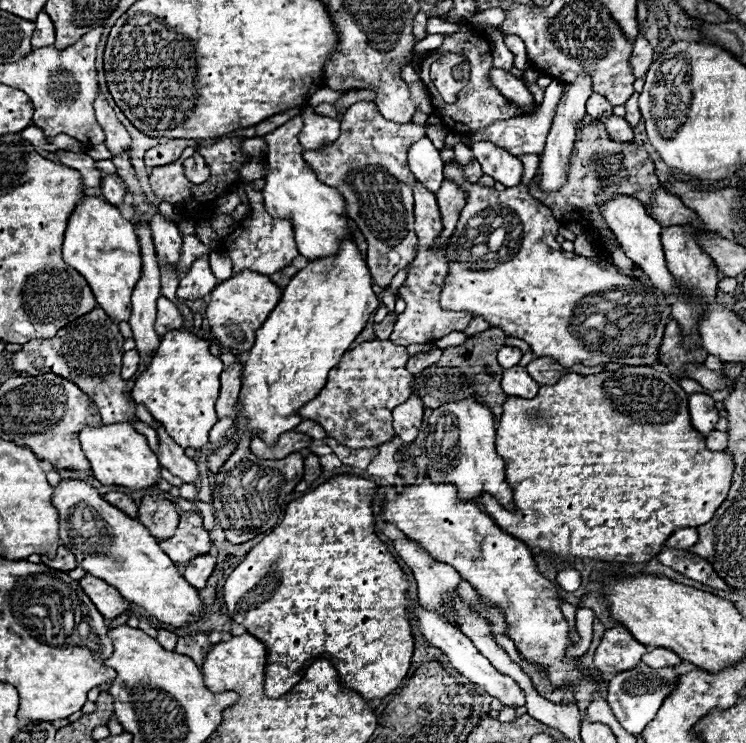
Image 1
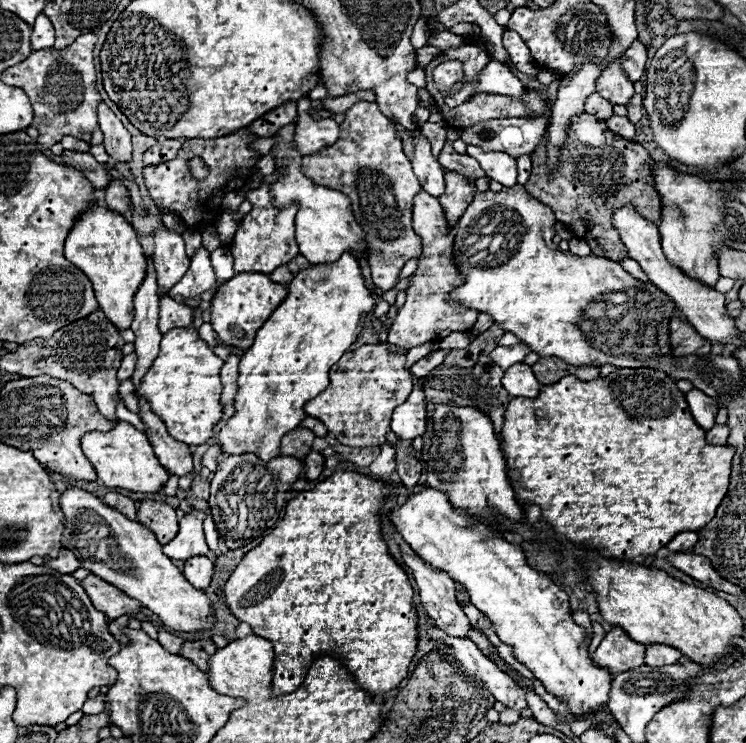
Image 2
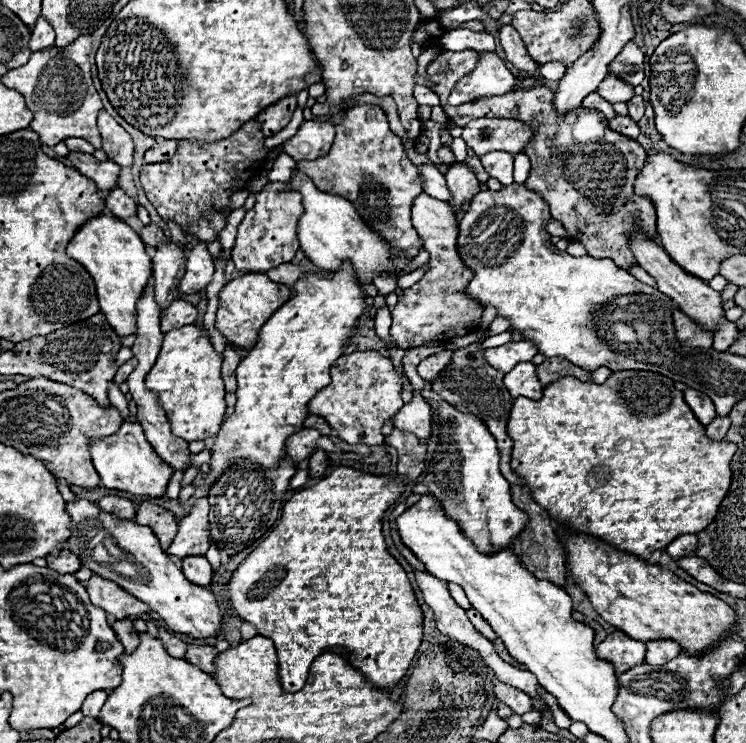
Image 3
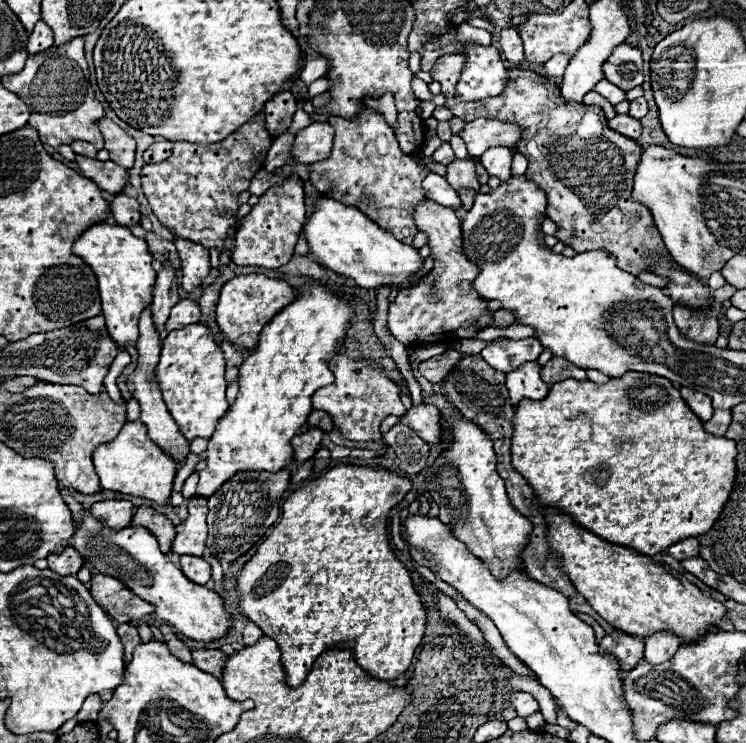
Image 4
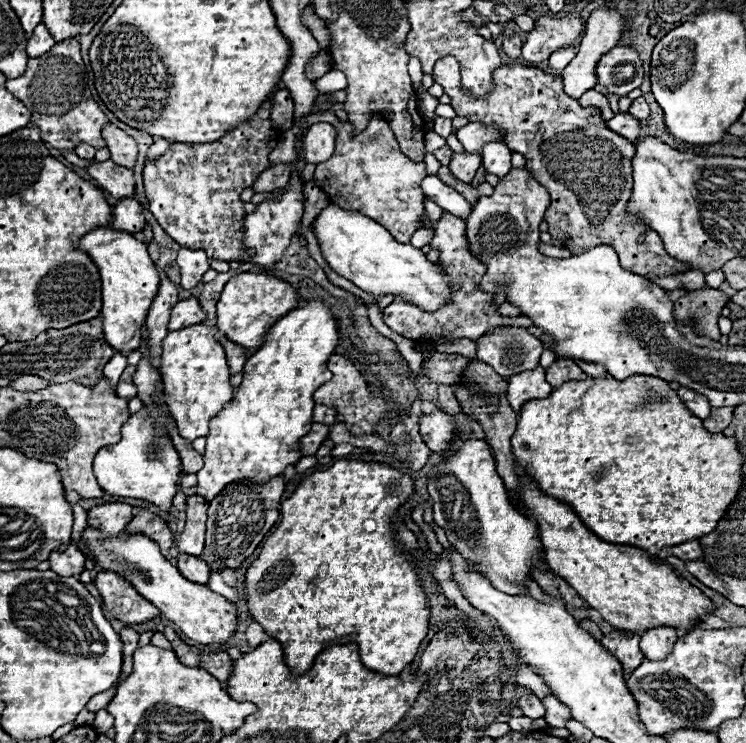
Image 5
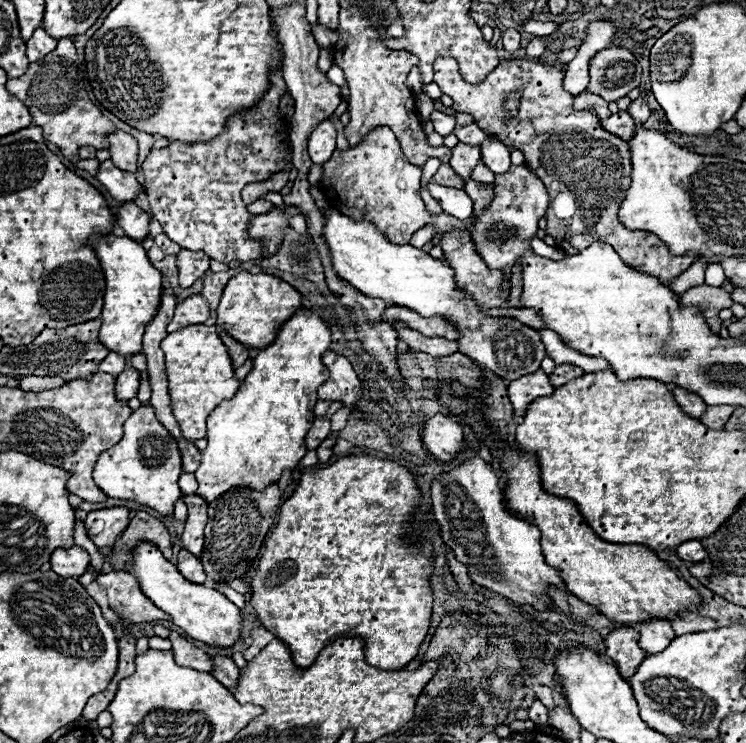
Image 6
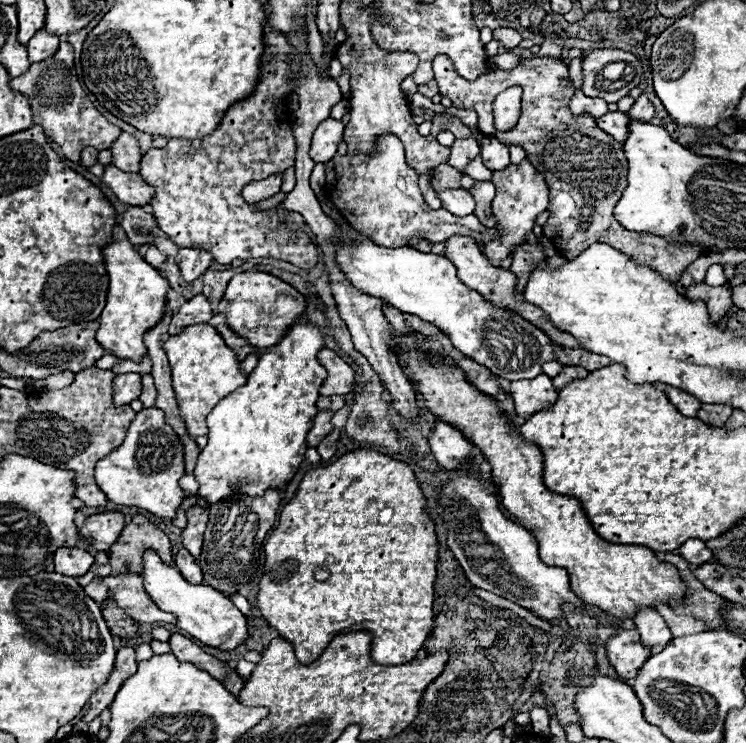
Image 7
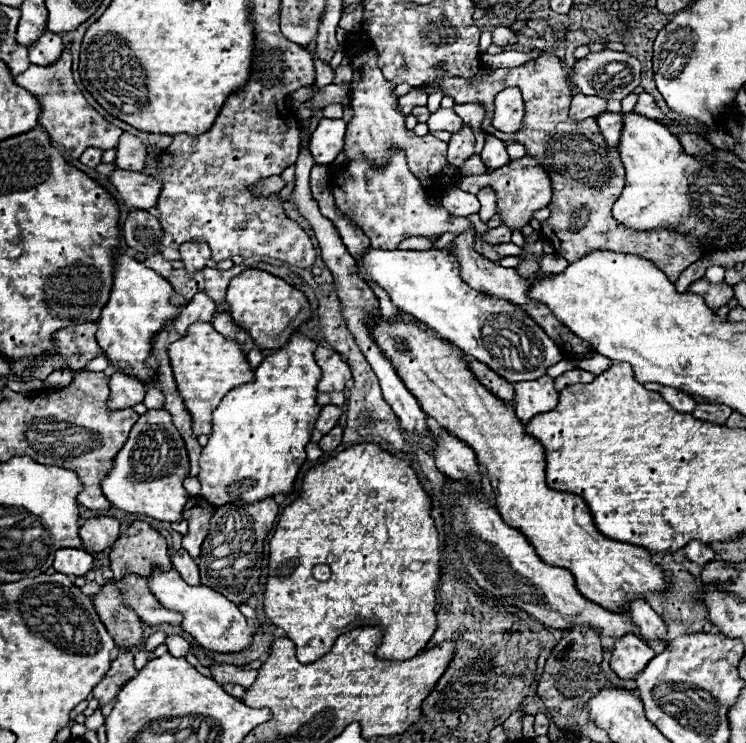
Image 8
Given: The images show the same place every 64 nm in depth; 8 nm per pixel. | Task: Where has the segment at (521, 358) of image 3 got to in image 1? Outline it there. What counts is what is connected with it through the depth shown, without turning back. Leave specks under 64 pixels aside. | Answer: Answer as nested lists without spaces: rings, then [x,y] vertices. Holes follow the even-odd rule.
[[[504,346],[504,348],[500,348],[500,352],[498,352],[498,364],[500,364],[502,368],[512,368],[512,366],[516,366],[516,364],[520,362],[520,358],[522,358],[522,350],[520,350],[520,348],[514,348],[514,346]]]

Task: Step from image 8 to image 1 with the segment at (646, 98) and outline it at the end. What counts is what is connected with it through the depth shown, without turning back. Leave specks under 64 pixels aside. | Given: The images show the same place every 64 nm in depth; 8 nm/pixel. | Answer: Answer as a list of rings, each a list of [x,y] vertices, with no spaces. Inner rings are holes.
[[[634,92],[632,96],[630,96],[630,100],[628,100],[628,104],[626,104],[626,120],[628,120],[628,124],[632,124],[632,126],[636,126],[640,120],[642,120],[642,114],[640,114],[640,108],[638,108],[638,92]]]

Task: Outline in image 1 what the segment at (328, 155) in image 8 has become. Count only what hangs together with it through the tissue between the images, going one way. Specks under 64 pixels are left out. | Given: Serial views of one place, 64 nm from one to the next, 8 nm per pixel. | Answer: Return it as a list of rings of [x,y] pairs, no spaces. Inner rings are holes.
[[[304,104],[302,108],[304,126],[298,134],[298,140],[304,150],[320,150],[332,144],[340,134],[340,122],[328,116],[318,116],[310,110],[310,104]]]

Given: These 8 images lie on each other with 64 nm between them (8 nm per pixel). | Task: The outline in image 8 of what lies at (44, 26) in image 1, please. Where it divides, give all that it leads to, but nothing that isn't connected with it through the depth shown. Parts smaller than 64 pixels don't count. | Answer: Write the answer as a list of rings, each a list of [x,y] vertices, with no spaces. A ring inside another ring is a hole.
[[[44,32],[44,36],[34,46],[30,46],[28,50],[30,50],[30,62],[32,64],[48,66],[48,64],[54,64],[62,56],[64,44],[62,44],[58,34]]]

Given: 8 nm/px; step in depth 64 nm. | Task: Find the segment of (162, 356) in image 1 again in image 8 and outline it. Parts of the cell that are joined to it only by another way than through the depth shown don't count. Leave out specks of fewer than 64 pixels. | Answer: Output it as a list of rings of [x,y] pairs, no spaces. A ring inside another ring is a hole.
[[[194,322],[188,328],[186,336],[168,346],[168,356],[178,384],[178,392],[184,398],[188,412],[192,414],[196,436],[212,434],[212,412],[232,388],[256,380],[242,346],[236,340],[224,338],[212,328],[210,322]]]

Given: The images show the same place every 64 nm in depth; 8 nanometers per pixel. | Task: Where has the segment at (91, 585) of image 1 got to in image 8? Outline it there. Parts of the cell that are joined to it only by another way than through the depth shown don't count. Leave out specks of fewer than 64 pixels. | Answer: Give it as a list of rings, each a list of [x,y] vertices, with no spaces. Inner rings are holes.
[[[128,574],[124,580],[116,582],[124,604],[128,604],[142,622],[154,626],[154,624],[180,624],[182,614],[176,610],[164,608],[156,596],[152,594],[148,586],[148,578],[138,574]]]

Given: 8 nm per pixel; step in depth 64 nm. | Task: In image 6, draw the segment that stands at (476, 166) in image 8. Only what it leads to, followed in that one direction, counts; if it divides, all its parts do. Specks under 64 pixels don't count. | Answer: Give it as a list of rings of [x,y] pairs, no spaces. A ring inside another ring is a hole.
[[[480,160],[471,172],[471,179],[491,184],[494,183],[495,174]]]

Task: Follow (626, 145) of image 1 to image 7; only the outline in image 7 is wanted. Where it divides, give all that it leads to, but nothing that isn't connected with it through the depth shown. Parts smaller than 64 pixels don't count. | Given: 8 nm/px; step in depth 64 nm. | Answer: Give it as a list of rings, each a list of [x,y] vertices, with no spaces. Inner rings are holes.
[[[436,56],[434,60],[434,74],[436,74],[436,82],[438,82],[438,88],[440,88],[440,94],[442,96],[448,96],[452,100],[452,104],[456,108],[474,108],[478,112],[478,130],[484,132],[484,134],[490,134],[490,136],[496,136],[500,142],[504,144],[520,144],[524,150],[526,150],[526,156],[528,160],[536,166],[538,172],[544,174],[546,178],[546,184],[550,188],[550,206],[548,206],[548,212],[550,212],[550,218],[548,222],[542,226],[544,230],[544,236],[550,238],[554,242],[554,248],[566,256],[568,260],[574,260],[576,256],[580,256],[590,244],[594,242],[600,242],[600,244],[608,244],[616,250],[620,250],[622,254],[630,256],[632,260],[636,262],[642,262],[646,266],[650,266],[652,270],[656,270],[658,274],[662,274],[666,280],[670,282],[678,282],[680,280],[680,274],[696,260],[704,254],[702,246],[698,244],[678,244],[678,242],[672,242],[672,240],[666,240],[662,236],[656,236],[656,234],[648,234],[648,232],[630,232],[626,228],[622,228],[612,210],[614,210],[614,204],[616,200],[620,200],[624,188],[626,188],[626,174],[628,174],[628,162],[624,158],[624,152],[622,152],[622,144],[612,140],[608,134],[604,134],[600,128],[596,128],[596,120],[592,116],[572,116],[570,114],[570,108],[568,108],[568,102],[572,98],[572,94],[576,92],[572,86],[570,86],[570,80],[568,80],[568,66],[558,60],[558,58],[552,58],[552,56],[544,56],[544,58],[526,58],[522,60],[516,68],[512,70],[503,69],[490,69],[482,76],[478,76],[476,80],[464,80],[462,76],[458,76],[454,70],[452,70],[452,62],[446,58],[446,56]],[[510,86],[522,86],[524,94],[522,94],[522,116],[516,124],[516,128],[508,130],[508,132],[498,132],[494,128],[494,114],[492,114],[492,102],[494,98],[510,88]]]

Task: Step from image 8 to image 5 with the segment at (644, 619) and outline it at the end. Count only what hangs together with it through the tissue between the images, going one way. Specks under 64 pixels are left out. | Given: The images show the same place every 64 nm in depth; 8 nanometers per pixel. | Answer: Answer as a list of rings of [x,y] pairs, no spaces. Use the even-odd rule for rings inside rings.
[[[670,626],[650,628],[640,634],[640,650],[648,660],[662,660],[668,656],[668,650],[672,650],[672,644],[676,644],[676,640],[676,630]]]

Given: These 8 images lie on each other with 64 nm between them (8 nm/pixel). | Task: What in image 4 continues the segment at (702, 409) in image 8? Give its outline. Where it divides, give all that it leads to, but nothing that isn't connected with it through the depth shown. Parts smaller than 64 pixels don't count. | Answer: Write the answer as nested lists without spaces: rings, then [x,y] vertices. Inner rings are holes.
[[[714,410],[714,416],[708,422],[704,422],[706,432],[716,436],[724,436],[728,426],[730,426],[730,410]]]

